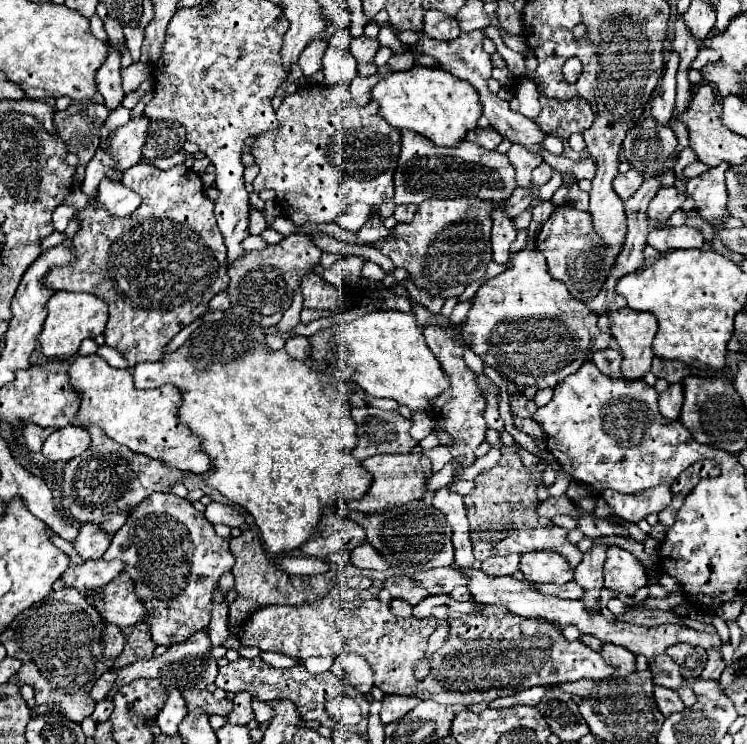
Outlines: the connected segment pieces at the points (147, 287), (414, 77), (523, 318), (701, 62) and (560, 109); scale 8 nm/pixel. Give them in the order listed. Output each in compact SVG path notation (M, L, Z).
M138 162L136 166L132 166L130 170L124 172L124 186L128 186L130 190L134 190L136 194L142 196L142 204L138 208L138 212L130 214L128 218L112 218L108 216L106 210L102 210L98 206L98 202L94 202L92 206L84 208L78 218L80 218L80 232L74 236L74 248L76 248L76 262L68 268L52 268L46 276L44 276L44 284L48 288L54 288L56 292L58 290L66 290L66 292L90 292L98 298L102 298L108 308L110 308L110 320L104 328L104 338L106 338L106 344L116 348L118 352L124 354L124 358L128 360L130 368L134 368L136 364L140 362L156 362L160 360L160 354L162 354L162 348L184 328L188 326L190 322L194 322L200 314L206 312L206 306L210 302L210 298L218 292L224 292L228 288L228 262L226 262L226 244L222 240L222 232L218 232L218 224L214 220L214 202L204 194L204 188L202 188L202 180L196 172L192 172L188 166L174 166L170 170L158 170L150 164L144 164L144 162Z
M414 66L406 72L386 74L374 88L372 100L380 104L378 114L386 116L388 124L398 130L412 130L430 138L436 146L454 146L464 140L468 130L476 128L482 116L478 92L464 80L442 68Z
M524 248L510 256L510 264L512 266L508 270L486 280L474 294L472 308L462 324L462 338L488 366L500 368L508 380L516 382L520 392L526 386L556 386L582 366L586 360L586 350L608 348L610 334L598 330L598 316L584 302L574 300L562 282L550 278L542 252Z
M700 48L691 68L701 71L707 64L714 64L720 60L720 55L710 48Z
M540 96L540 104L542 104L542 112L538 118L534 118L534 122L538 124L538 128L542 128L542 132L562 140L568 140L570 134L574 132L584 132L586 128L590 128L594 120L594 112L590 110L590 104L582 98L558 102Z

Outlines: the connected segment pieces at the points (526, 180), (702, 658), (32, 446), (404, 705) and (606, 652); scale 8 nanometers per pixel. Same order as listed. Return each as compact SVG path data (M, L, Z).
M512 144L512 148L506 152L506 156L516 170L516 182L520 186L530 186L532 170L542 162L542 158L534 156L532 152L526 152L526 148L522 148L522 144Z
M676 644L666 650L670 658L680 664L680 672L684 678L698 678L706 666L708 654L702 648L692 648L690 644Z
M28 424L28 426L24 426L24 430L22 430L24 446L30 450L30 454L40 452L44 440L46 440L52 432L54 432L54 428L38 428L36 424Z
M386 694L386 696L382 698L382 712L380 712L382 724L390 724L390 722L402 718L402 716L408 714L416 704L418 704L418 700L412 698L412 696L390 696L390 694Z
M606 644L600 654L606 660L606 664L614 666L612 678L624 678L624 676L636 672L636 654L628 652L628 648L622 648L616 644Z

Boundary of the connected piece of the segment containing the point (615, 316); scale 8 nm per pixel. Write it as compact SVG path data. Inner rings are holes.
M620 308L616 312L610 312L608 314L610 318L610 330L612 330L612 336L618 340L618 346L620 346L620 352L624 356L622 360L622 374L626 380L640 380L646 372L650 372L650 366L652 366L652 340L654 340L654 334L658 330L658 322L652 314L646 314L646 312L636 312L632 308Z

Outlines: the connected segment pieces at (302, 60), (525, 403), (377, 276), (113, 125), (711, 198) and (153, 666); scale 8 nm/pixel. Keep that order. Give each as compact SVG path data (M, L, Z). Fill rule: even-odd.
M312 40L304 48L304 52L298 58L298 64L300 64L304 76L312 76L314 72L318 72L322 68L322 54L324 54L324 50L326 50L326 42L322 42L322 40Z
M526 398L512 400L510 406L512 406L512 414L514 414L514 416L520 416L520 418L532 418L534 412L536 412L536 408L538 408L534 402L530 402L530 400L526 400Z
M364 262L362 268L362 278L370 278L370 280L384 280L388 276L388 272L384 268L380 268L374 262Z
M124 106L116 108L114 112L110 112L110 116L108 116L108 118L106 118L106 122L104 122L104 124L106 124L106 128L104 128L104 126L100 128L100 140L102 140L102 142L100 142L100 146L104 148L104 146L106 146L106 136L108 136L110 132L114 132L116 128L120 128L122 124L126 124L128 120L130 120L130 110L128 110L128 108L124 108Z
M720 164L686 182L686 192L688 196L694 198L696 208L700 210L700 216L704 220L716 220L728 214L726 212L726 184L724 184L724 172L728 168L730 166Z
M196 632L194 636L190 636L190 640L182 642L182 644L174 644L166 650L166 654L158 656L158 658L150 658L150 660L136 660L134 664L128 664L126 668L118 670L118 678L114 688L110 690L108 698L112 698L118 688L122 688L124 684L132 682L134 678L158 678L162 684L166 686L174 686L178 690L190 690L190 688L198 688L204 690L206 686L210 686L218 676L218 664L216 660L210 656L210 638L208 634Z

